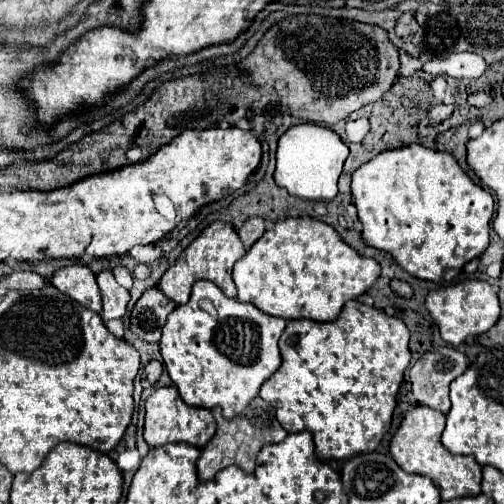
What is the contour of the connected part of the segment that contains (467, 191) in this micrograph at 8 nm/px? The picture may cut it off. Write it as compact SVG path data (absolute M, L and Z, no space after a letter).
M410 144L386 150L352 172L352 200L362 222L362 238L368 246L386 250L412 276L446 284L452 282L462 266L484 254L488 246L490 218L494 212L492 194L470 180L458 162L446 154L422 144Z

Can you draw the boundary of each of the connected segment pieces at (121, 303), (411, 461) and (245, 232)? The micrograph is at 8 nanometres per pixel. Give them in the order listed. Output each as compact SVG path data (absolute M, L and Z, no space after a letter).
M102 270L98 276L98 286L102 292L102 304L104 304L104 312L102 312L102 320L114 320L114 318L122 318L126 312L126 304L130 300L128 290L124 290L112 276L110 270Z
M416 406L412 412L408 412L400 424L400 428L396 430L392 442L390 442L390 456L394 458L394 462L408 474L420 474L420 476L428 476L434 480L434 484L438 486L440 490L440 496L442 500L454 500L454 498L460 498L460 496L478 496L480 494L480 480L482 480L482 468L480 464L472 458L472 456L454 456L450 454L442 442L440 442L440 436L442 436L442 430L444 430L444 414L438 412L438 410L432 410L428 406Z
M248 218L244 222L244 226L238 230L238 236L244 242L244 246L250 248L264 234L264 230L266 228L264 228L264 220L262 218Z

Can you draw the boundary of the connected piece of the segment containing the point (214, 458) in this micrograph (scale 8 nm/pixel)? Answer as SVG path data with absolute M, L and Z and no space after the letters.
M254 398L248 404L246 412L240 414L238 418L232 418L232 420L222 418L222 412L218 408L212 408L210 412L212 412L218 428L216 428L214 438L208 442L208 446L202 448L200 458L196 462L198 478L202 482L212 480L216 476L216 472L224 470L226 466L240 466L244 472L254 474L254 460L256 460L256 454L260 452L260 448L268 442L268 430L270 430L270 442L282 442L288 436L288 432L276 420L274 408L270 404L266 404L262 398Z

